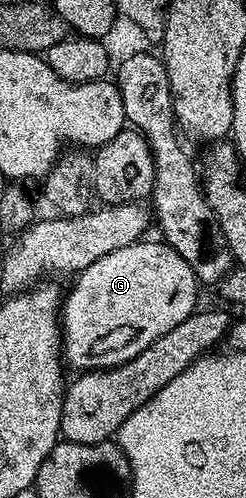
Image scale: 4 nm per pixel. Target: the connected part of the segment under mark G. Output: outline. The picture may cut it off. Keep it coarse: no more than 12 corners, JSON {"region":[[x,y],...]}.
{"region":[[141,238],[62,300],[69,369],[116,368],[197,311],[186,258]]}

